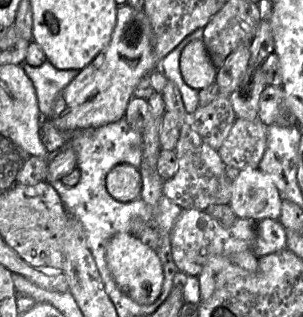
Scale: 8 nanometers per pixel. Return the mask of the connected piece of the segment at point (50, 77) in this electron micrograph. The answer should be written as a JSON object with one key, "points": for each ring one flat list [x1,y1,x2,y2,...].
{"points":[[48,61,38,67,24,62,22,68,33,82,41,119,51,120,56,99,61,91,79,74,80,70,59,70]]}

